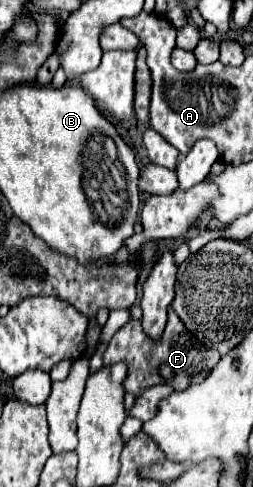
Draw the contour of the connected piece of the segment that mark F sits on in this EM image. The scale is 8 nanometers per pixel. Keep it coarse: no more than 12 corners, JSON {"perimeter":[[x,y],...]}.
{"perimeter":[[169,309],[155,343],[129,321],[103,363],[127,361],[125,391],[169,383],[185,391],[219,363]]}

